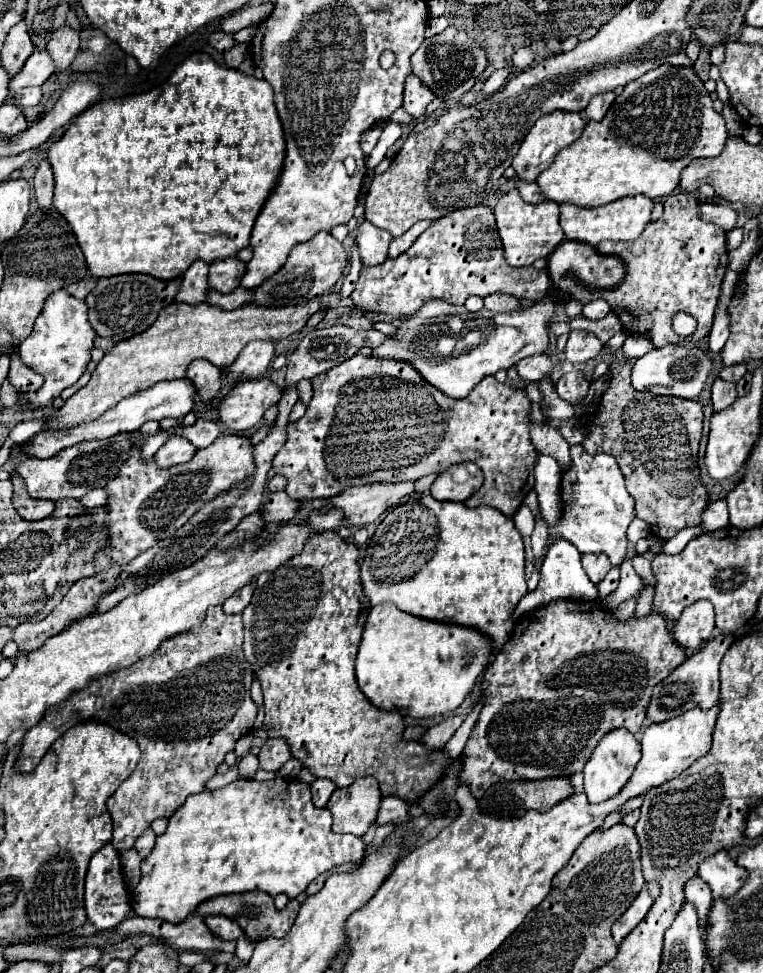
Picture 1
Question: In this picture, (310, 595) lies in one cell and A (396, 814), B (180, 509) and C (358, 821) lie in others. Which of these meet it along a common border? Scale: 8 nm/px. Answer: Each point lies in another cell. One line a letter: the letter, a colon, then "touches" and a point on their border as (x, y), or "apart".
A: touches (397, 797)
B: apart
C: touches (362, 777)

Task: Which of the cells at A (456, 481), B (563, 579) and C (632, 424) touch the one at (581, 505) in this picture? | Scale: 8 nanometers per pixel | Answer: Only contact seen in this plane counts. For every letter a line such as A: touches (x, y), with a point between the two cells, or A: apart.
A: apart
B: touches (569, 541)
C: touches (619, 471)

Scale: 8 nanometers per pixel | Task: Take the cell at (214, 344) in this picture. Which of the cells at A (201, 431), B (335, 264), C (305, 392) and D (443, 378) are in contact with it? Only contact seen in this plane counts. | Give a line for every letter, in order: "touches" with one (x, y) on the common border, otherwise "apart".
A: apart
B: touches (285, 306)
C: apart
D: apart

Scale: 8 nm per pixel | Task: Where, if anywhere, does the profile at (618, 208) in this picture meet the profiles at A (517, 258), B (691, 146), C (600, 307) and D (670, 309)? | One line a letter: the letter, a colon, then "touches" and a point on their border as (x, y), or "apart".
A: touches (559, 222)
B: touches (607, 203)
C: apart
D: touches (625, 240)

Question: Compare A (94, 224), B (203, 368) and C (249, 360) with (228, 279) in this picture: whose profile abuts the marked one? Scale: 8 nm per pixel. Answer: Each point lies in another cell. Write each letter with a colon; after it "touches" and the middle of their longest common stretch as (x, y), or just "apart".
A: touches (222, 258)
B: apart
C: apart

